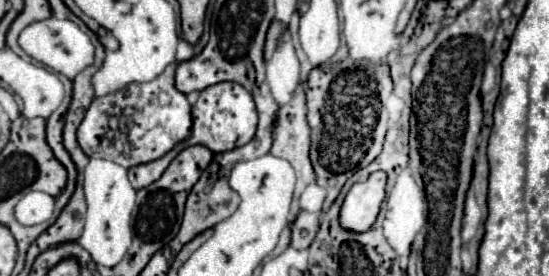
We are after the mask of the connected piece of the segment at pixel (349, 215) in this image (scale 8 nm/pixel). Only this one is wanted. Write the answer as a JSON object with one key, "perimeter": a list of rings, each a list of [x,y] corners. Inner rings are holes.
{"perimeter":[[[373,172],[367,182],[351,186],[339,214],[341,228],[361,234],[373,226],[385,198],[385,180],[385,172]]]}

